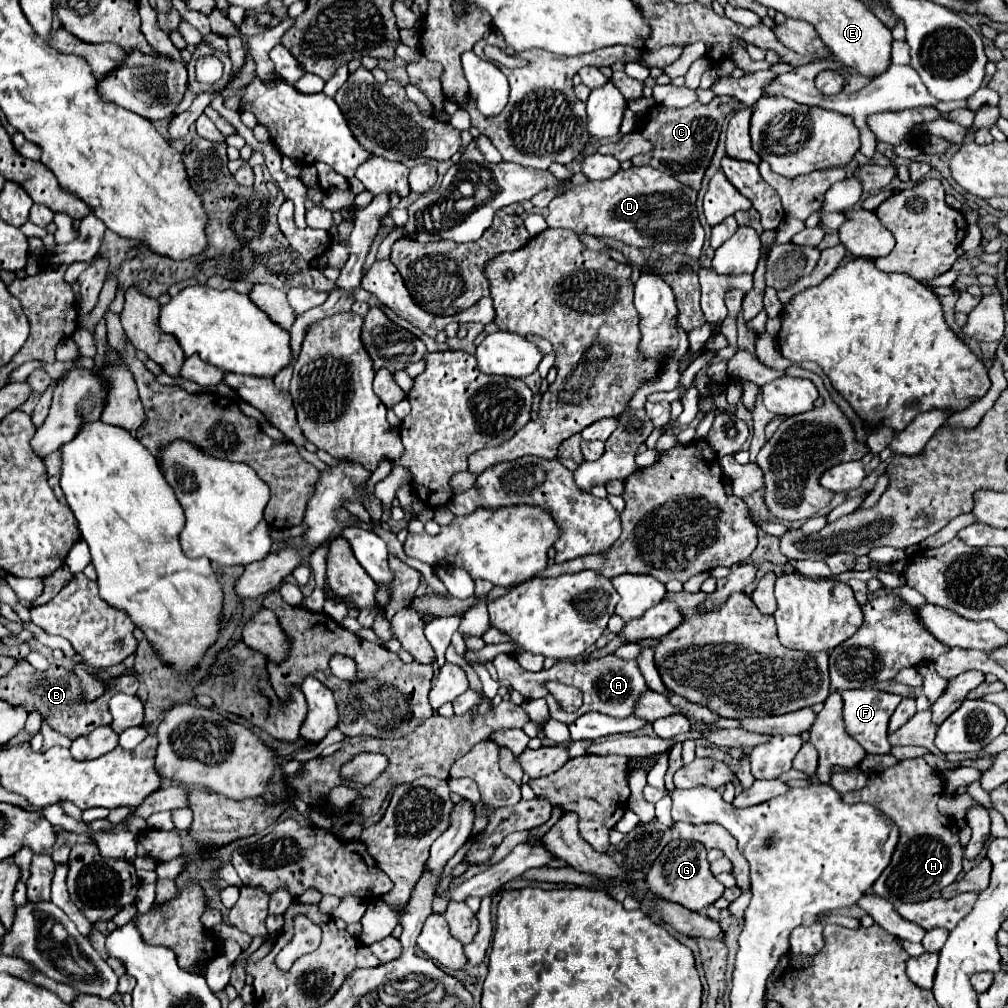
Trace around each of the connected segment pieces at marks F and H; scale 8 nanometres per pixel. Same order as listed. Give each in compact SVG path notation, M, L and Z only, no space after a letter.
M844 690L844 724L846 732L868 752L868 754L888 754L890 742L888 742L888 720L892 712L896 710L902 696L888 694L888 692L876 692L876 690Z
M912 758L902 760L898 766L886 768L884 772L874 772L872 780L868 782L868 788L842 796L842 800L848 804L866 802L880 808L900 828L900 844L896 846L892 862L872 886L874 894L888 900L920 902L956 882L958 874L962 872L964 860L958 842L960 828L956 822L942 816L936 808L936 802L942 792L944 786L940 772L930 768L924 758Z

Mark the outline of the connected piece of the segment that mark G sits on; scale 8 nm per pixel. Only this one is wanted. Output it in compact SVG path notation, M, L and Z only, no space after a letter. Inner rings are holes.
M670 842L660 856L654 860L652 868L646 874L646 886L654 896L660 896L668 902L682 904L688 910L702 912L712 906L724 892L724 886L710 872L710 862L706 860L706 848L700 842Z

